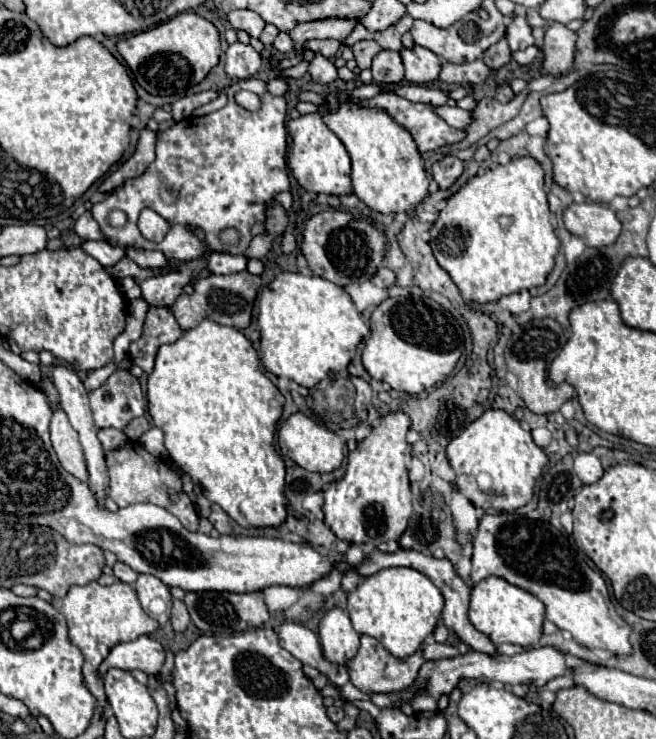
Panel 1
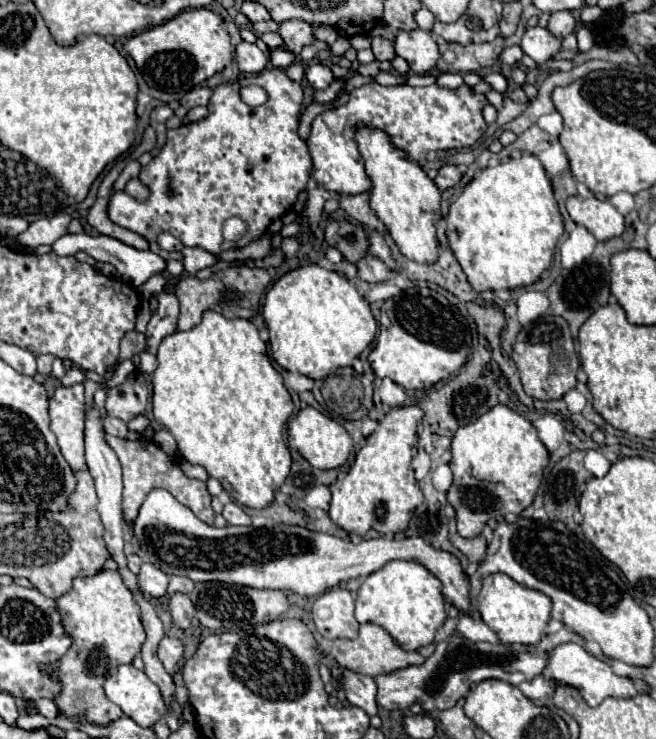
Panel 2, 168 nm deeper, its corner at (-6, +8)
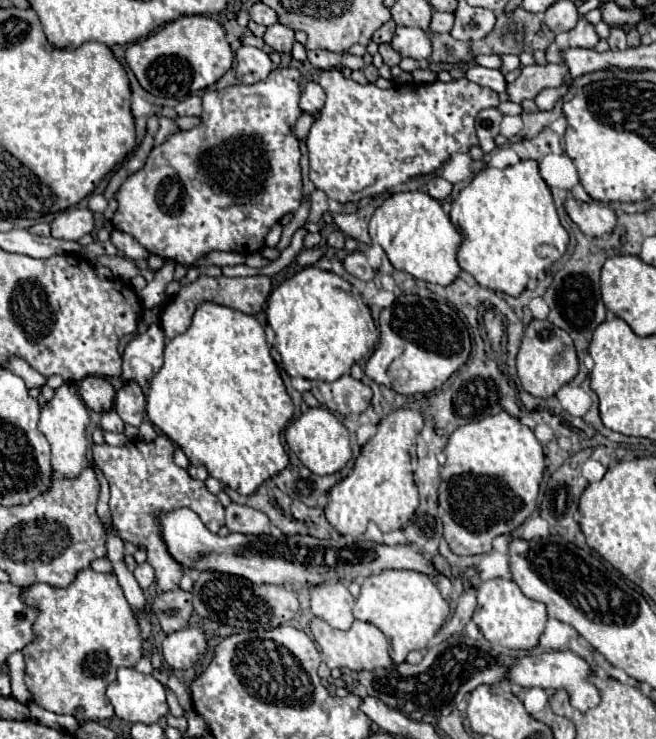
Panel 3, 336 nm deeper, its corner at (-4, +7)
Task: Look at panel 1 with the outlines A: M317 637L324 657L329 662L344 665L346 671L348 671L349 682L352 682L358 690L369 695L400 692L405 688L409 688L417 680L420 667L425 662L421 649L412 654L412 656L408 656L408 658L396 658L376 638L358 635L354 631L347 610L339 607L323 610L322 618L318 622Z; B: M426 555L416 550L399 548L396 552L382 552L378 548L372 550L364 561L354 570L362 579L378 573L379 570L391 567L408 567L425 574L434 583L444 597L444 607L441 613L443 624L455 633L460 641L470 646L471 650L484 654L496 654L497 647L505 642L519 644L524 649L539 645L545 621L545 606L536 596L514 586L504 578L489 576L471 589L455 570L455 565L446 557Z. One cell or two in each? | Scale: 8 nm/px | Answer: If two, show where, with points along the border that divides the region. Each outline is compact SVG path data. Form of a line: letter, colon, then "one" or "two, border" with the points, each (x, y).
A: two, border (360, 635), (359, 645), (354, 655), (342, 664)
B: two, border (471, 589), (468, 602), (469, 621), (497, 646)

